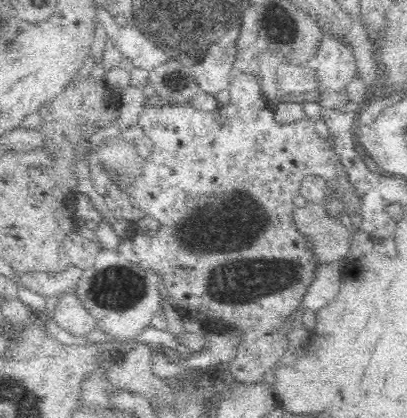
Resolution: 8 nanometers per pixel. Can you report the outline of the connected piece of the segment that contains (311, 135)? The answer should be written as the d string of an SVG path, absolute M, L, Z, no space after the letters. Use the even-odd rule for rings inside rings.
M238 73L234 77L233 81L229 84L228 91L218 91L214 97L216 97L216 109L218 111L218 119L206 119L208 111L200 113L196 107L194 107L194 97L188 99L188 103L184 101L183 104L172 104L170 103L168 107L163 107L163 99L160 99L158 107L150 106L144 109L144 113L140 114L140 127L144 129L144 133L152 139L154 145L154 153L146 159L146 165L144 165L144 175L138 177L132 187L128 187L128 193L132 195L132 205L138 205L140 209L144 209L148 215L152 215L158 223L162 225L168 225L168 227L160 227L160 231L154 235L138 233L132 236L132 249L136 251L136 255L141 261L142 265L147 265L150 267L152 274L160 273L163 278L161 287L168 294L170 294L170 302L179 311L179 313L184 313L184 317L192 317L192 319L198 319L198 321L216 321L216 323L222 323L222 329L217 331L224 331L224 329L232 330L242 330L247 336L242 336L240 339L240 345L238 345L238 355L234 357L234 361L230 362L228 365L224 365L226 371L232 375L238 382L259 382L264 379L265 373L289 359L289 354L291 351L289 343L287 343L287 333L281 332L281 327L288 321L288 317L292 318L292 313L297 311L301 307L301 302L303 301L312 280L315 276L315 271L317 270L318 263L315 262L313 258L313 253L311 253L311 247L307 237L304 237L303 233L298 232L296 224L294 224L294 211L296 211L296 206L294 206L294 197L299 195L299 190L301 189L301 184L304 179L309 176L312 177L322 177L327 182L328 197L330 198L342 198L344 202L345 214L349 212L355 218L359 216L359 207L361 204L361 199L358 198L358 192L356 188L352 186L349 182L347 171L340 158L338 158L338 153L332 150L331 136L323 137L315 130L315 122L308 117L299 119L298 122L298 137L262 137L260 133L260 121L264 119L266 121L266 100L264 100L264 95L262 95L262 86L258 82L258 78L252 76L251 74Z

